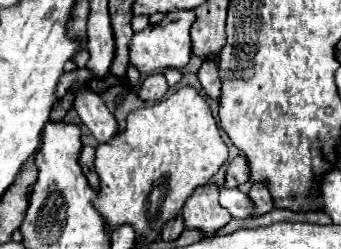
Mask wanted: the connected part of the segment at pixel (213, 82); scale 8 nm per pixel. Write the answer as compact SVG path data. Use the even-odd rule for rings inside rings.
M208 57L208 61L206 59L202 61L202 65L198 69L198 79L200 79L206 95L210 95L214 99L220 97L222 83L220 83L220 71L218 71L218 61L216 59Z

